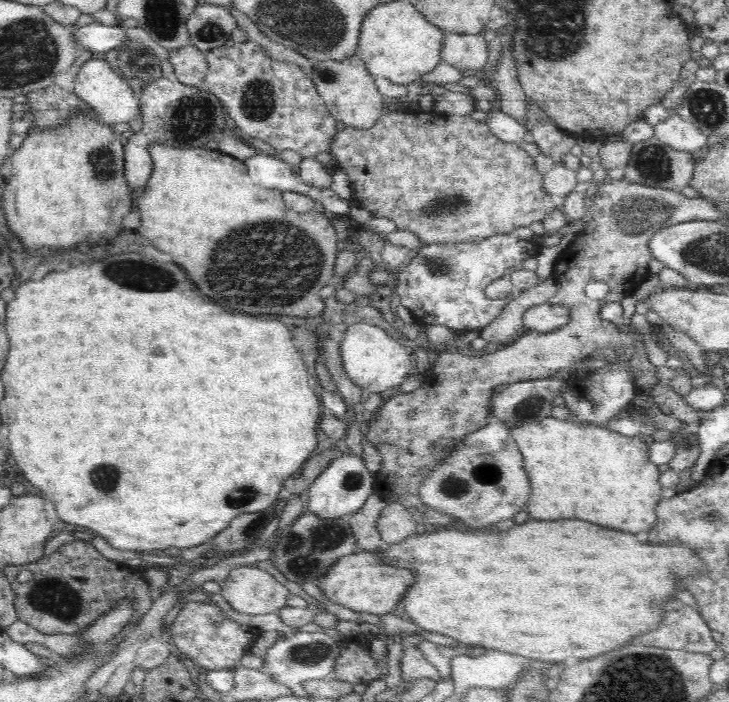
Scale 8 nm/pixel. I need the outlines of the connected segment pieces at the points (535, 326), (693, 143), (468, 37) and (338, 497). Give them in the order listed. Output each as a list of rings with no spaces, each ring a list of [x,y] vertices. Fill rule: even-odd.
[[[550,302],[529,308],[523,314],[523,325],[538,333],[558,330],[568,320],[570,320],[569,310],[560,305],[550,305]]]
[[[672,114],[670,118],[653,126],[653,129],[653,136],[674,150],[693,152],[706,149],[707,136],[678,114]]]
[[[445,33],[441,42],[441,62],[462,70],[481,69],[488,60],[488,47],[483,33]]]
[[[349,453],[331,460],[312,482],[305,498],[310,513],[322,518],[338,518],[360,510],[373,492],[374,474],[368,470],[362,457],[355,457],[353,453]]]

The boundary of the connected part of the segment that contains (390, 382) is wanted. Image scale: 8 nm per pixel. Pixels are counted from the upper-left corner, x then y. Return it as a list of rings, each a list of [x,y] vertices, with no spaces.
[[[366,324],[349,325],[343,334],[338,335],[341,345],[342,364],[348,378],[370,393],[382,393],[404,382],[410,365],[411,352],[402,343],[390,336],[390,331]]]

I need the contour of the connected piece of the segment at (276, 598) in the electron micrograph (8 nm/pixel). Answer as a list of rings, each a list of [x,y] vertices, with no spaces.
[[[239,566],[220,582],[224,600],[242,614],[276,613],[287,606],[288,589],[258,566]]]

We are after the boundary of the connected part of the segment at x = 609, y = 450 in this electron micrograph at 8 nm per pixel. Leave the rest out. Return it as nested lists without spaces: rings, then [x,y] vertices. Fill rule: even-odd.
[[[554,417],[538,421],[525,421],[516,428],[510,427],[510,434],[516,440],[524,456],[523,469],[528,475],[532,494],[524,510],[530,519],[541,521],[558,518],[580,518],[612,530],[642,532],[656,522],[656,505],[661,501],[662,487],[659,483],[658,465],[648,458],[648,444],[639,436],[624,436],[596,425],[584,425],[572,420]]]

